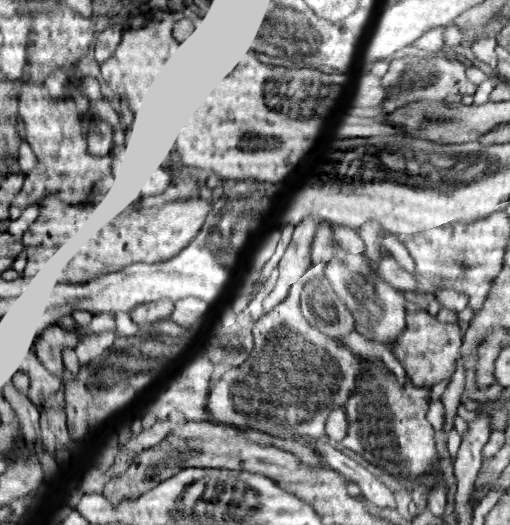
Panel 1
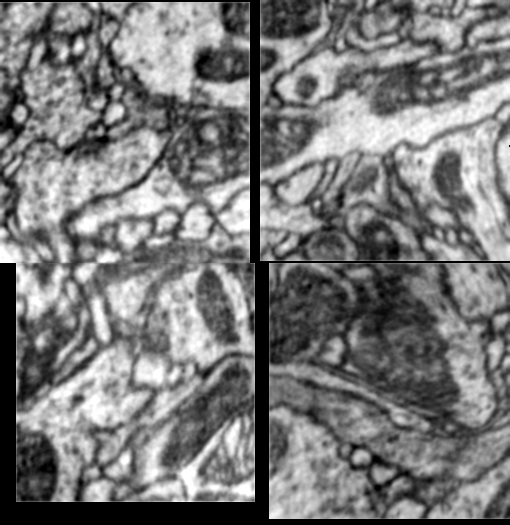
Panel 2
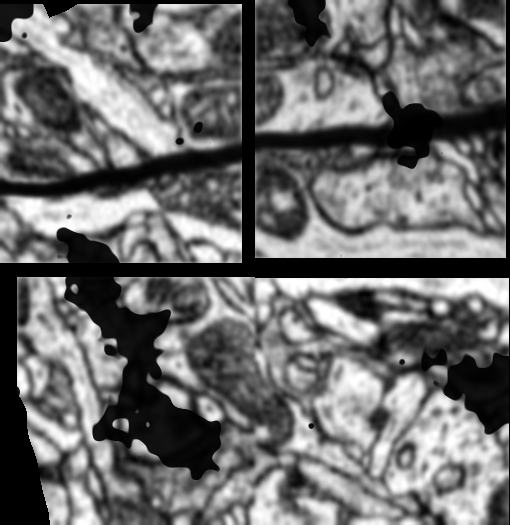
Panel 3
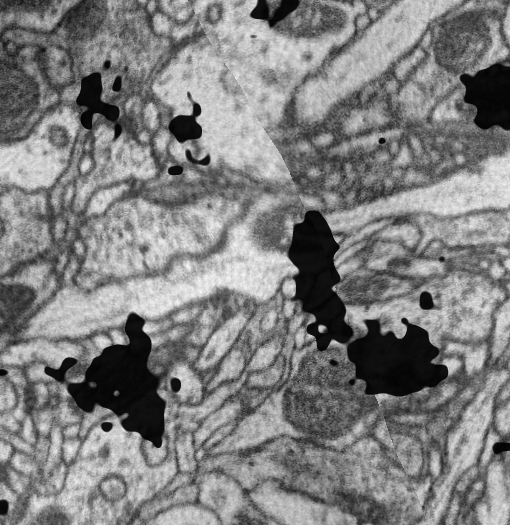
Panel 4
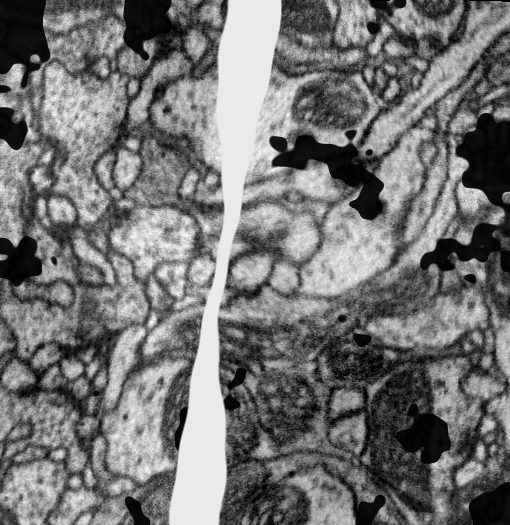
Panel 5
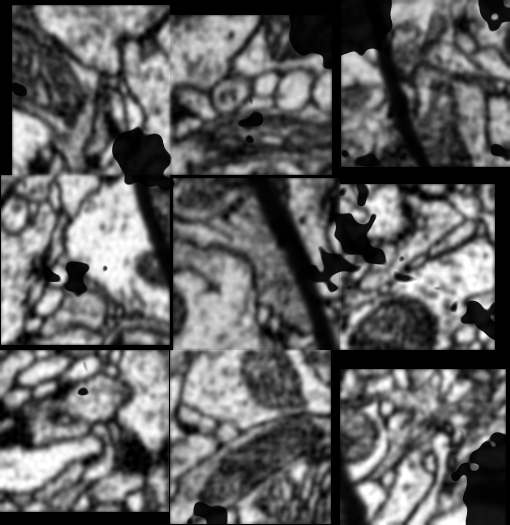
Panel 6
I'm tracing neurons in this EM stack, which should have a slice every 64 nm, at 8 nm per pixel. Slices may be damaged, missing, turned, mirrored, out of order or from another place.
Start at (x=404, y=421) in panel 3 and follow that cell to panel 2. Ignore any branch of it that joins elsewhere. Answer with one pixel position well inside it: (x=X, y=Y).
(x=151, y=369)

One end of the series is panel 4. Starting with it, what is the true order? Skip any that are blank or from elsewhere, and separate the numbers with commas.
4, 3, 1, 2, 6, 5

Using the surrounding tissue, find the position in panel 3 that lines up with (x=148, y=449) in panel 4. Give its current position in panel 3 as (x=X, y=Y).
(x=416, y=448)

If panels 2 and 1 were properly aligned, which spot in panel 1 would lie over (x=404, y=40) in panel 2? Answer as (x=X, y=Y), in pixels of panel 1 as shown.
(x=397, y=119)

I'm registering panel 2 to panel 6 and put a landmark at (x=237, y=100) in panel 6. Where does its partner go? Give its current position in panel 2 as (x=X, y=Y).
(x=147, y=232)

